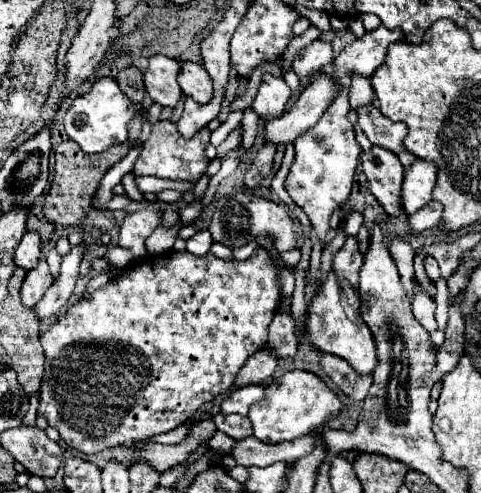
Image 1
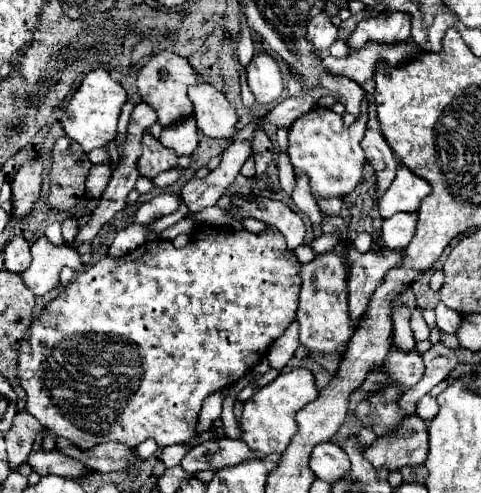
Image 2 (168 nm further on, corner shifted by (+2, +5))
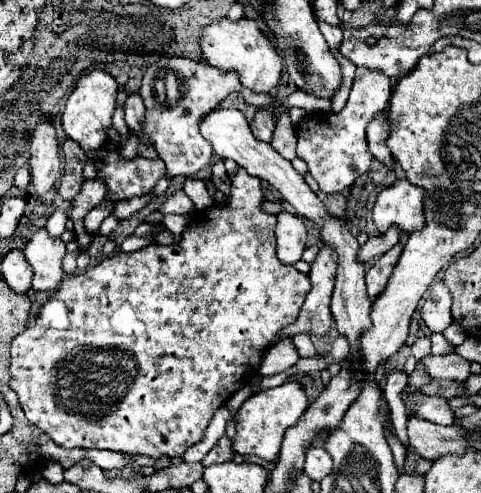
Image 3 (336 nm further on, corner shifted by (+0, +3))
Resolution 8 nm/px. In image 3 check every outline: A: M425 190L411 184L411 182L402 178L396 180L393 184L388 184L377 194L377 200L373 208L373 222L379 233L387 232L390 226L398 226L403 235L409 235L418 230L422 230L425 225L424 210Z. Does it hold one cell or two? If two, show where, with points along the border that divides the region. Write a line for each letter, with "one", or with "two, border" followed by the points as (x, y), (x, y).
A: one

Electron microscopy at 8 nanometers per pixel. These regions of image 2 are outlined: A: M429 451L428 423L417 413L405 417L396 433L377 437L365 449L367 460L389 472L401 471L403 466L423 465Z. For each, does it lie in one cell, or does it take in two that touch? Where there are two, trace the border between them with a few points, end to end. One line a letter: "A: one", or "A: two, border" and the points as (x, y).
A: one

